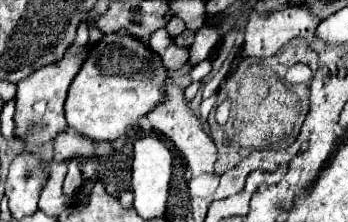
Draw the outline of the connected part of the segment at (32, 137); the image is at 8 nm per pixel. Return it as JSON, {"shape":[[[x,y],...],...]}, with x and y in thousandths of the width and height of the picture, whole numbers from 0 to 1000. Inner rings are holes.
{"shape":[[[233,99],[218,153],[218,176],[207,194],[207,212],[195,212],[195,239],[184,239],[184,266],[172,266],[172,284],[144,284],[138,302],[121,302],[109,320],[98,320],[92,338],[69,347],[52,374],[52,419],[46,419],[46,617],[69,626],[69,653],[115,653],[132,644],[144,626],[155,626],[184,572],[190,572],[190,536],[184,536],[184,455],[190,455],[190,419],[201,392],[201,365],[218,347],[218,329],[230,320],[241,266],[259,239],[259,167],[253,117]]]}

